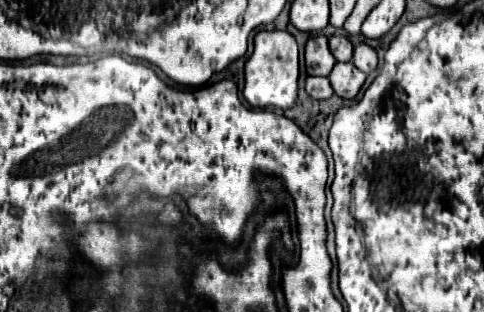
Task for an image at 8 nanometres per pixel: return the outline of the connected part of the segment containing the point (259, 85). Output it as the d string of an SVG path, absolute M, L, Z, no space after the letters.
M262 30L254 38L254 52L244 66L244 98L254 108L282 108L288 110L296 102L298 92L298 46L292 34L284 30Z

